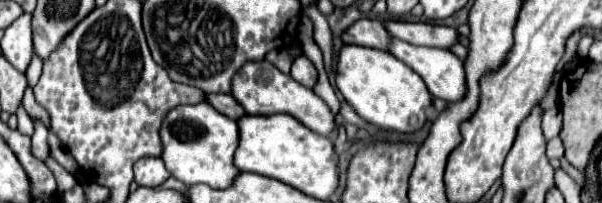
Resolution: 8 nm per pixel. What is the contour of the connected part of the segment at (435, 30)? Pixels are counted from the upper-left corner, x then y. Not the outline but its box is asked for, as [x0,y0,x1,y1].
[385,22,457,48]

